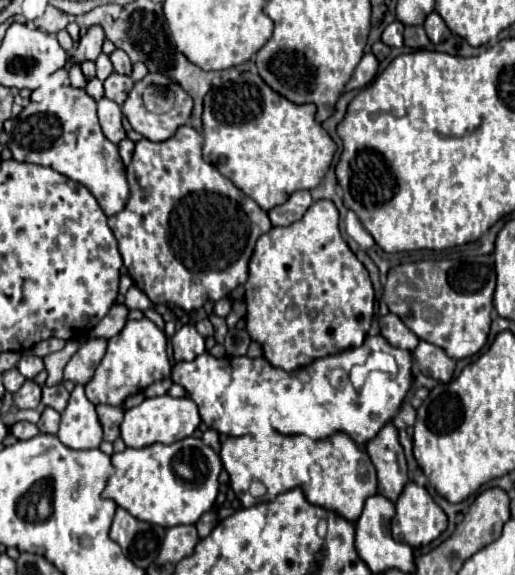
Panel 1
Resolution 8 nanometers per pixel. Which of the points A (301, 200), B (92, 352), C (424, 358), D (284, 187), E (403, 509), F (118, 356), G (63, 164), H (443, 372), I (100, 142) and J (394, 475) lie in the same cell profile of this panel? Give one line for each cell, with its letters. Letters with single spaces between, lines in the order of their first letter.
A
B
C H
D
E
F
G I
J

